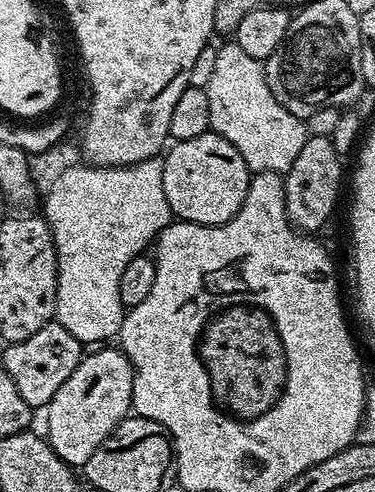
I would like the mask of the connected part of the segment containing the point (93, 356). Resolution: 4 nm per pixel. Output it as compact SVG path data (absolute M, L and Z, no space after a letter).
M95 348L84 353L73 368L73 376L57 388L57 396L45 407L47 414L47 443L72 468L82 468L89 456L101 448L101 444L132 413L133 368L122 349Z

